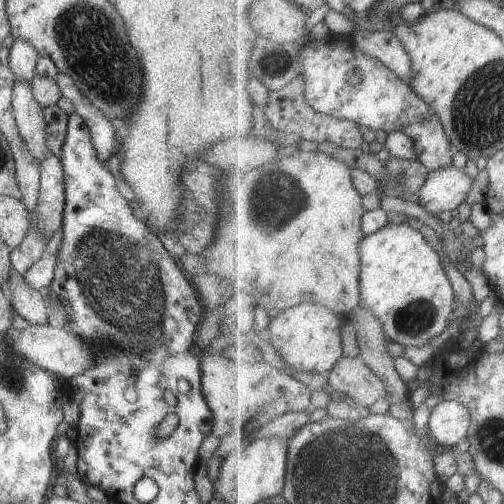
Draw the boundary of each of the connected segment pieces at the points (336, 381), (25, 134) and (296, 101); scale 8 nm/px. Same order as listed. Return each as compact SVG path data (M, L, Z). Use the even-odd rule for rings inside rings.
M362 355L344 356L329 374L329 389L335 389L352 402L368 407L382 398L390 401L384 379Z
M26 81L15 82L15 85L13 86L12 108L20 138L24 141L25 150L35 158L38 162L38 168L40 168L40 163L42 163L45 157L50 153L50 149L47 147L46 142L47 122L43 115L44 108L33 99L30 83L27 83Z
M304 73L294 79L288 86L276 92L271 92L265 111L272 124L279 131L299 134L308 141L318 142L319 144L324 141L332 141L349 149L360 149L364 144L364 134L362 134L364 128L358 125L356 121L325 115L307 101L307 76Z

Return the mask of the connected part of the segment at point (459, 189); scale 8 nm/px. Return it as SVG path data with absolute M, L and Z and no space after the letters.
M456 166L431 171L421 190L420 209L417 212L425 211L433 216L440 216L442 212L456 210L466 202L472 184L474 179Z

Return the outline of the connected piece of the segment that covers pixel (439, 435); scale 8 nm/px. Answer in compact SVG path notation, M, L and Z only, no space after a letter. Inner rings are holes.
M442 400L432 410L427 430L440 449L454 449L469 436L472 421L473 414L469 407L459 402Z

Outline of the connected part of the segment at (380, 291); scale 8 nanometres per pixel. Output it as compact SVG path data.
M391 222L386 228L367 235L361 242L361 255L361 302L366 310L382 321L386 334L392 341L404 347L422 348L448 328L450 316L458 308L456 292L446 274L440 254L436 252L436 248L432 248L432 244L428 244L421 231L415 229L410 222L401 225Z

